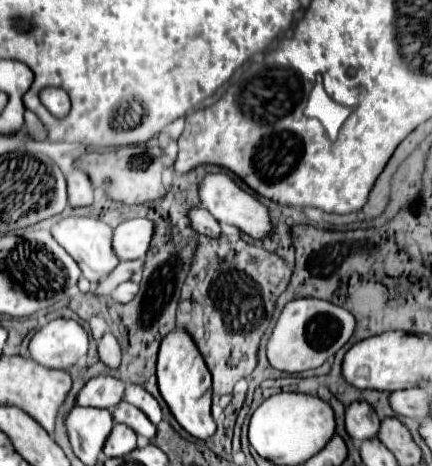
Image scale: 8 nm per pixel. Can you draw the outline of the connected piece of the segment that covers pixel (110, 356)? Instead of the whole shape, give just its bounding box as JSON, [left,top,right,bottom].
[99,332,121,368]

